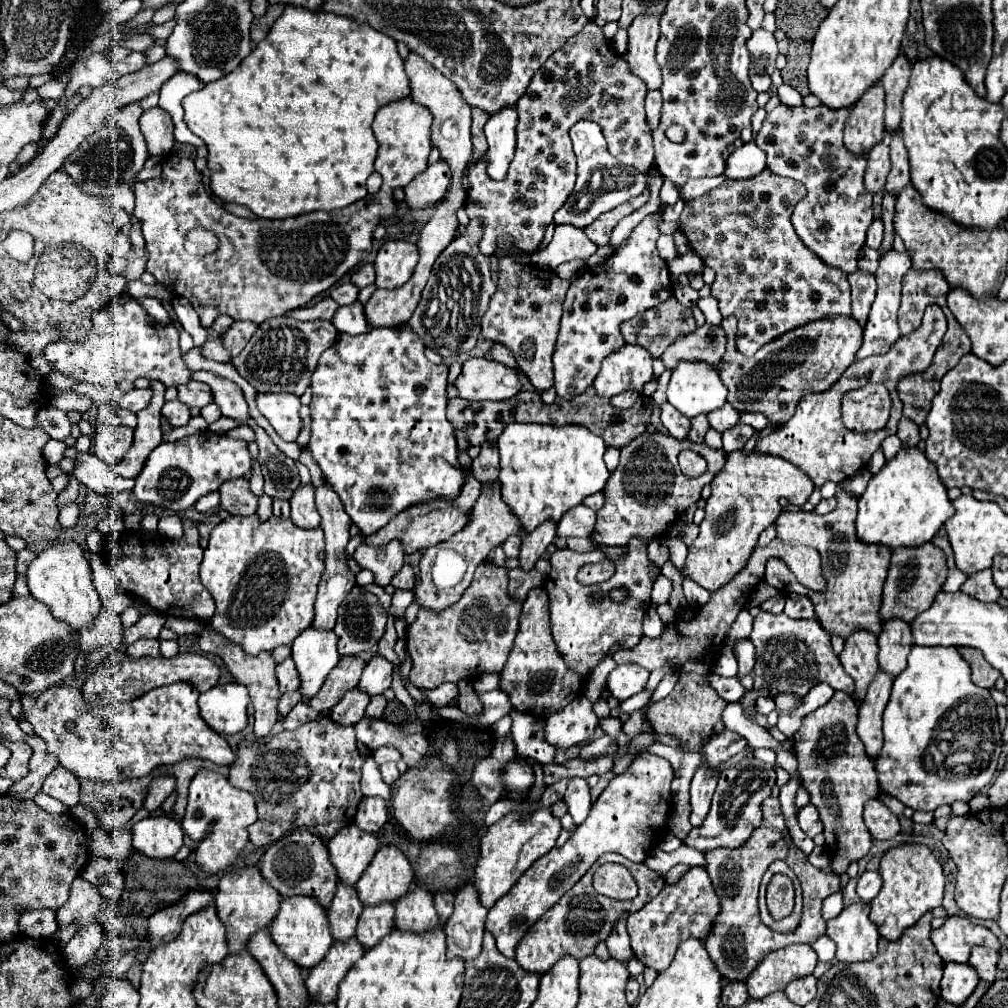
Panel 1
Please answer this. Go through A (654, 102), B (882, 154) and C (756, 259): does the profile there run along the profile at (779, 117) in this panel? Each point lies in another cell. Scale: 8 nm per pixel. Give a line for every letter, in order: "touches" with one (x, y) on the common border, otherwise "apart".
A: apart
B: touches (863, 177)
C: touches (792, 223)

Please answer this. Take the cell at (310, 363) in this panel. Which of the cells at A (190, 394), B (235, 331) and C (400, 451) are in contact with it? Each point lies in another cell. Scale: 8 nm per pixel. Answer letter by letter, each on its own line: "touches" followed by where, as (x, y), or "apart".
A: apart
B: touches (246, 343)
C: touches (320, 357)

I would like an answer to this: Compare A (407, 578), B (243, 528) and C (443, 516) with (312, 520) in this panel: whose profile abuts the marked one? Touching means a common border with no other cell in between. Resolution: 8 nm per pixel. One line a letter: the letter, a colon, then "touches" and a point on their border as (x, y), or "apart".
A: apart
B: touches (302, 527)
C: apart

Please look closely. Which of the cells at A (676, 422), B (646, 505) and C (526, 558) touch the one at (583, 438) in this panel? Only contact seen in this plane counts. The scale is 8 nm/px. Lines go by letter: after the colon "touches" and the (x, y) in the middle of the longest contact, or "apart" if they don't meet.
A: apart
B: touches (606, 482)
C: touches (540, 524)

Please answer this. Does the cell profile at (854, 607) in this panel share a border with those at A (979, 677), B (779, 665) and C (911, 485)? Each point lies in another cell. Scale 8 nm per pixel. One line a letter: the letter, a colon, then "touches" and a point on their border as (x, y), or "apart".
A: apart
B: touches (822, 626)
C: touches (858, 536)

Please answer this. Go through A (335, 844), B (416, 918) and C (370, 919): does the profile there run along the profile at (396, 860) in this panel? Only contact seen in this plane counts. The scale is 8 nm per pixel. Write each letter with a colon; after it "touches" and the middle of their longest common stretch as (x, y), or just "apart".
A: touches (367, 866)
B: touches (404, 893)
C: touches (379, 903)

